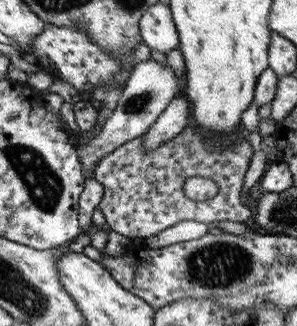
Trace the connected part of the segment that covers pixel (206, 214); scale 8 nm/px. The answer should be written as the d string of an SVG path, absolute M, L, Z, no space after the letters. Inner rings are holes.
M196 125L184 127L182 132L155 146L148 152L142 152L143 138L136 137L127 140L118 148L114 148L110 154L103 156L94 167L93 179L103 186L103 195L97 206L106 222L106 229L113 230L116 234L128 237L134 242L144 240L148 236L154 236L164 229L174 226L176 222L194 220L204 224L231 220L232 222L248 222L250 210L240 201L240 189L244 174L246 174L252 147L248 140L238 138L232 144L212 144ZM192 176L207 178L216 183L217 193L211 198L201 201L190 200L183 193L183 184Z

